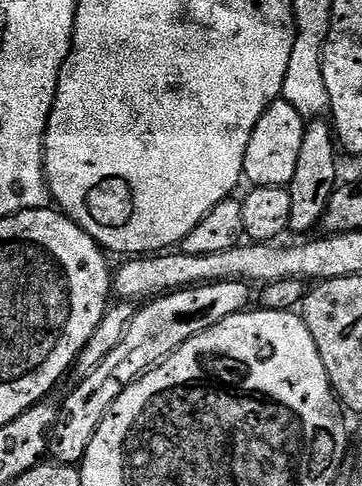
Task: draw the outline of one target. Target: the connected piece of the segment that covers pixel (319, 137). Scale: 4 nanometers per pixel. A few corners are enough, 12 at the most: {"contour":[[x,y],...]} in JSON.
{"contour":[[322,118],[304,130],[291,233],[321,225],[340,183],[336,137]]}

